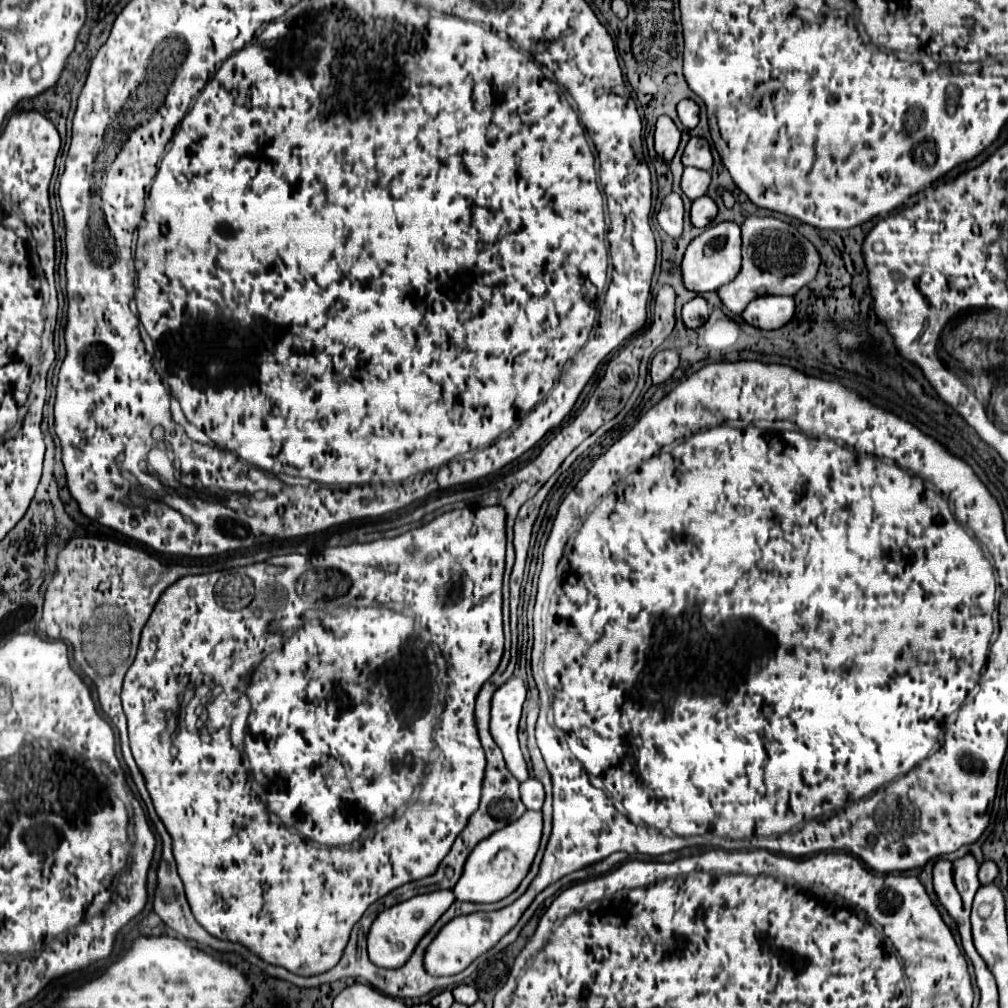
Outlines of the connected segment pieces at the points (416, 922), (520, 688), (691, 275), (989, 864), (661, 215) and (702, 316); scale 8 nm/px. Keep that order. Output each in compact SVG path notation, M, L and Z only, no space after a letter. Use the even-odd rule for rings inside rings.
M433 891L433 893L425 893L425 895L417 895L411 897L403 903L397 903L393 907L383 909L369 931L367 937L367 951L369 951L369 959L377 965L377 967L385 967L385 969L397 969L401 967L413 953L415 945L419 943L419 939L433 927L433 923L451 907L451 903L455 901L451 891Z
M511 677L501 689L495 691L491 699L491 721L489 731L495 739L497 747L503 751L503 759L507 769L513 777L523 783L529 777L527 763L523 759L519 741L517 741L517 727L521 719L521 707L525 703L525 683L519 677Z
M725 221L707 227L699 237L695 237L681 261L681 275L683 285L689 291L695 293L707 293L717 291L721 285L733 281L741 269L741 229L737 223Z
M983 861L981 865L979 865L979 881L983 883L983 885L987 885L987 883L993 883L995 881L995 877L997 877L997 873L999 873L999 869L997 869L997 865L993 863L993 861Z
M669 193L663 199L661 209L657 213L657 221L659 227L671 237L679 237L683 233L683 201L679 195Z
M695 297L695 299L691 299L689 303L685 303L681 317L683 317L683 323L685 323L687 329L697 329L697 327L701 327L701 325L707 321L707 317L709 317L705 299L703 299L703 297Z

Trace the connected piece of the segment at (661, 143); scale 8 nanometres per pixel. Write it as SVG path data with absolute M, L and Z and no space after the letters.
M661 115L655 125L655 151L659 153L659 157L671 161L679 147L679 141L681 141L681 133L677 125L669 117Z

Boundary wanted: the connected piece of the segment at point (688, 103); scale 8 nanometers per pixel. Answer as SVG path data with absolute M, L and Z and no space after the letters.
M685 99L677 105L677 115L679 121L687 127L687 129L695 129L699 123L699 107L693 99Z

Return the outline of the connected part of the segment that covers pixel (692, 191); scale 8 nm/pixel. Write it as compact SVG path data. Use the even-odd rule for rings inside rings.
M685 167L683 177L681 177L681 191L691 199L699 199L707 193L711 183L711 175L707 171L701 169L693 169L693 167Z

